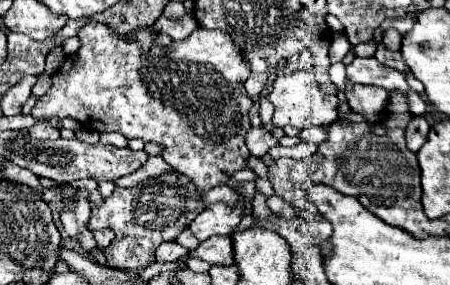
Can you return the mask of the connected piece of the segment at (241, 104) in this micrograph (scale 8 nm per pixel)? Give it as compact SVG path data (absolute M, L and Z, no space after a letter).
M86 23L78 31L78 37L82 43L80 49L72 57L66 57L64 67L52 77L52 89L40 97L32 109L36 119L70 117L98 133L120 131L126 139L158 143L164 147L164 161L178 173L190 177L200 191L224 185L234 171L248 167L246 159L250 157L250 151L244 137L252 127L248 119L252 99L242 83L250 77L250 65L234 47L228 33L198 27L184 41L158 47L154 45L152 29L140 29L130 41L124 41L116 37L116 31L102 23Z

